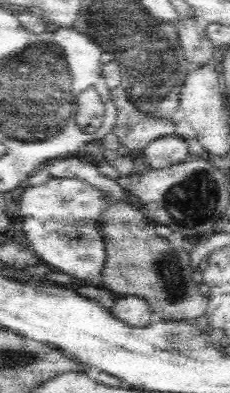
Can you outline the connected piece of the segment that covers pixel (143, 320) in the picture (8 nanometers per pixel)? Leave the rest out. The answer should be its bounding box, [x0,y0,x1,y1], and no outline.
[109,296,153,327]

